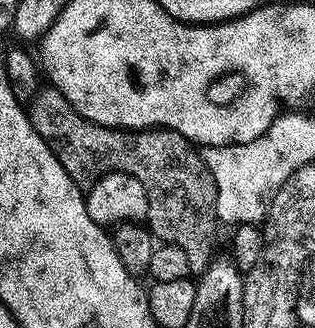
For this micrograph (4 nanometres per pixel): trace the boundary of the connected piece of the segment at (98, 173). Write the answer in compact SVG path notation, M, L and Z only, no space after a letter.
M53 85L43 86L31 97L28 104L30 123L40 133L40 137L54 151L54 156L64 165L68 177L76 181L76 185L83 189L94 186L97 179L102 179L108 173L119 171L128 173L144 185L146 196L150 202L148 216L148 230L155 240L162 243L175 243L184 249L188 257L191 272L201 273L210 266L214 255L214 223L219 222L216 213L216 181L212 173L206 168L202 160L202 152L195 144L191 143L178 131L165 129L115 129L96 125L88 121L60 93Z

